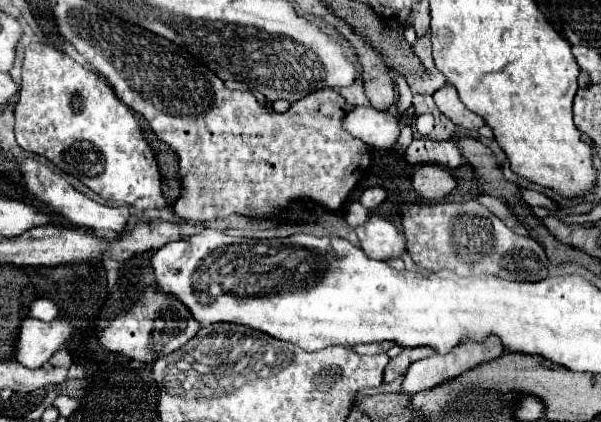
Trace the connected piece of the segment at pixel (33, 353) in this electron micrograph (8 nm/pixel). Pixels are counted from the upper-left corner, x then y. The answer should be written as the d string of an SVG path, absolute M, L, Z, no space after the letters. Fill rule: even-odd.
M24 318L16 340L16 360L26 368L40 368L60 346L64 346L70 334L72 328L66 320L56 318L52 322L42 322Z

